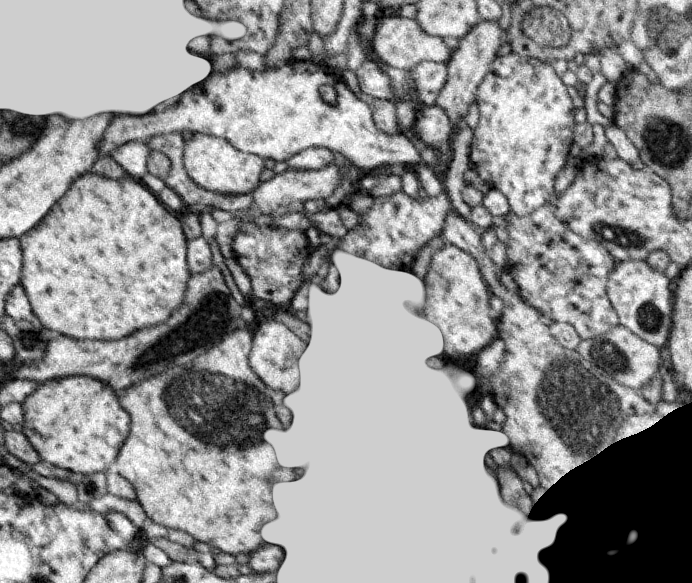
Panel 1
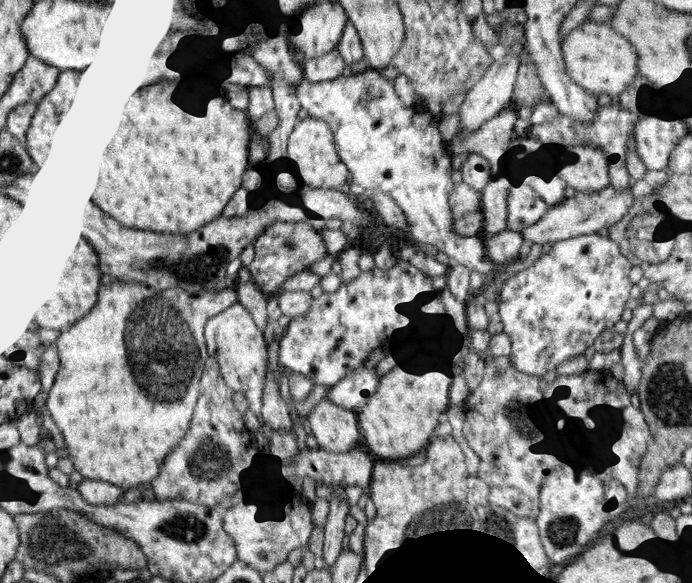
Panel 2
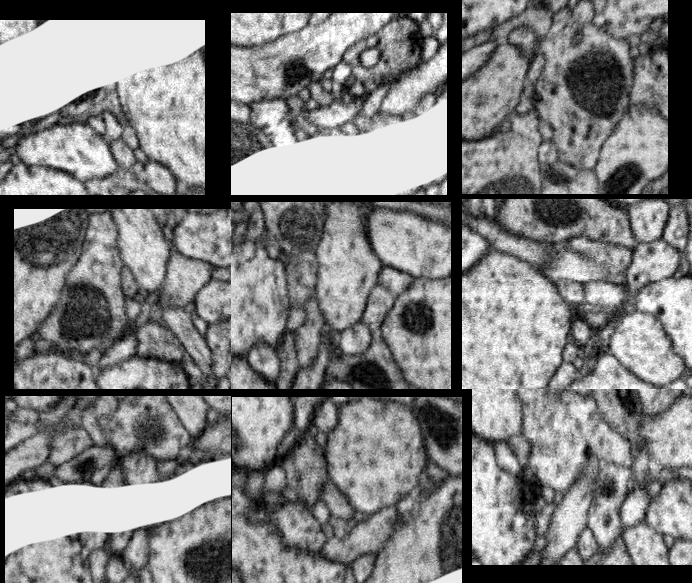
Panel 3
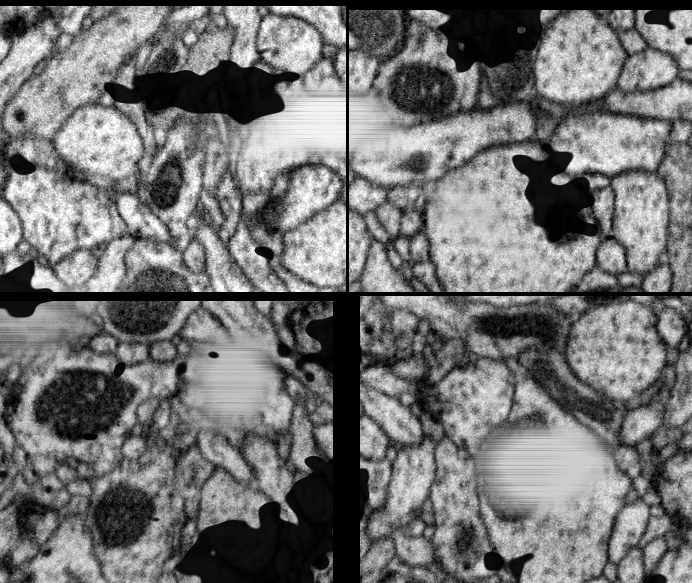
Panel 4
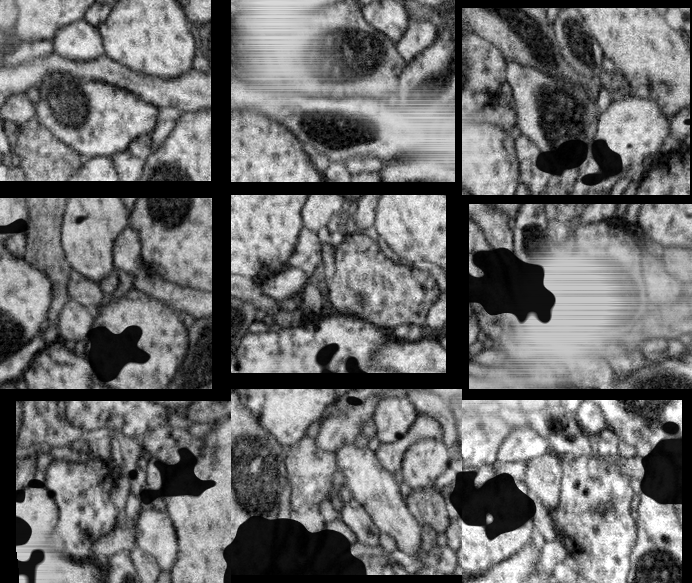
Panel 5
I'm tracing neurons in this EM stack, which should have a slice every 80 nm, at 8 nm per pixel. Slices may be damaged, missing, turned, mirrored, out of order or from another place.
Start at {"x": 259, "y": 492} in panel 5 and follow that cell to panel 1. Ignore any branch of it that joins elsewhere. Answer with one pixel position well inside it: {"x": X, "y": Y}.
{"x": 206, "y": 454}

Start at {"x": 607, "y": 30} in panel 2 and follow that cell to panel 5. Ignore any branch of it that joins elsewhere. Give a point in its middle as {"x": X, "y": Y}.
{"x": 631, "y": 130}

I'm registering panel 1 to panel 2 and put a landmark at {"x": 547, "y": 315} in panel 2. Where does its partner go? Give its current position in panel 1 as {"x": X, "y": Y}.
{"x": 516, "y": 149}

